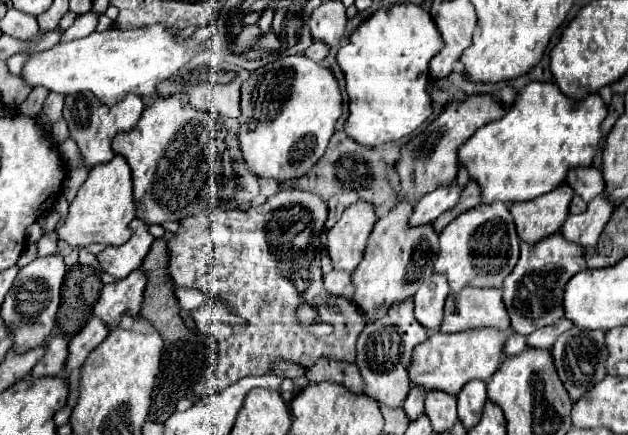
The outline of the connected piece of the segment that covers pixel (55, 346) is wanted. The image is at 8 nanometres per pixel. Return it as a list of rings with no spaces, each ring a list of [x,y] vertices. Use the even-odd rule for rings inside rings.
[[[56,334],[46,348],[46,354],[32,368],[32,376],[60,376],[64,372],[64,362],[68,358],[68,342],[64,334]]]

